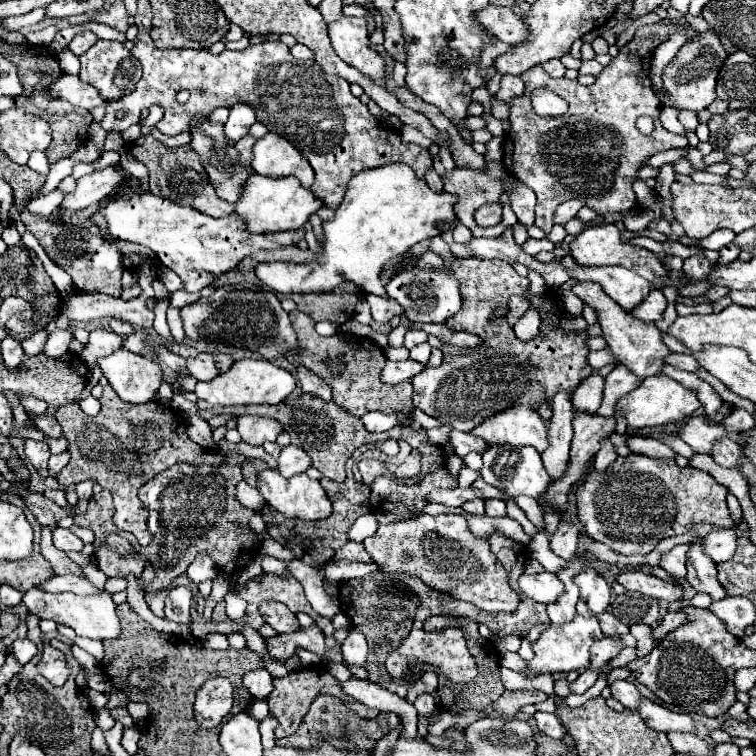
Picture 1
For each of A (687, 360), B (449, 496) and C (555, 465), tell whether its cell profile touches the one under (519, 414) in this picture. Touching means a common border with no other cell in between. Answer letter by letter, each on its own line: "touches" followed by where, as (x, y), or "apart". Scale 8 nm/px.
A: apart
B: apart
C: touches (548, 438)

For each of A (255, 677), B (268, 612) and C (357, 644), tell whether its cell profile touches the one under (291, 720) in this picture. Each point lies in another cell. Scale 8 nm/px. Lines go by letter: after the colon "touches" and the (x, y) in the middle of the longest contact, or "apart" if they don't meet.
A: touches (272, 688)
B: apart
C: apart

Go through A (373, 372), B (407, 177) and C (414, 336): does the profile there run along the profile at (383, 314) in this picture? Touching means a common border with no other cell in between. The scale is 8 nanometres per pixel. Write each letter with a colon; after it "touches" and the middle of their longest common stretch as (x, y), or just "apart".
A: apart
B: touches (378, 295)
C: apart

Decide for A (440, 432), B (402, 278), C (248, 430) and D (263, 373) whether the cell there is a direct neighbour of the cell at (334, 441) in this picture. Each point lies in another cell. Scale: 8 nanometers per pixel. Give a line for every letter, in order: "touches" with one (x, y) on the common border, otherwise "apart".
A: touches (432, 443)
B: apart
C: touches (265, 416)
D: touches (260, 403)

